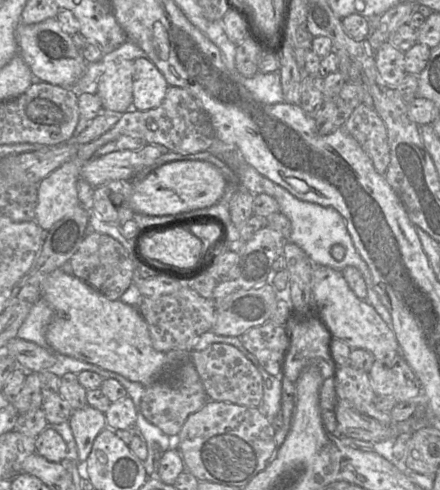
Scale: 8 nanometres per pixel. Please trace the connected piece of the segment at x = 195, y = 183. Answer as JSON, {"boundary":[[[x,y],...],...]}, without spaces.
{"boundary":[[[204,160],[174,161],[162,165],[131,187],[129,207],[136,214],[166,216],[204,209],[224,195],[227,181],[218,167]]]}

